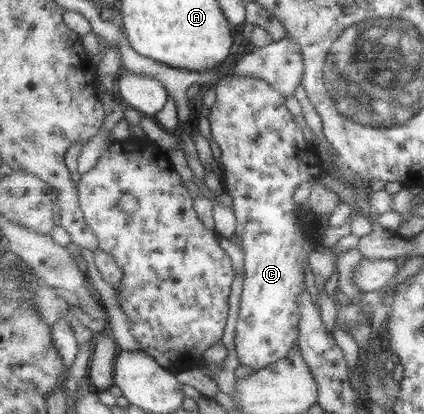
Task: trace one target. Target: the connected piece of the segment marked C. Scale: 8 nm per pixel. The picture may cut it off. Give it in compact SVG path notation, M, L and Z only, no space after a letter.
M227 76L222 78L216 84L217 91L217 102L212 108L207 110L208 119L210 120L211 126L211 137L217 142L218 146L222 150L222 155L219 162L222 164L225 176L225 183L227 192L230 194L233 200L233 211L238 219L238 226L236 234L242 239L241 246L245 255L245 265L244 265L244 285L241 293L240 300L240 310L238 314L238 321L235 327L235 338L234 347L238 355L238 359L241 364L256 368L260 370L261 368L267 367L271 364L277 363L279 360L287 357L293 349L293 345L298 345L298 341L301 335L301 316L303 313L299 309L299 294L303 292L305 288L303 279L305 279L305 261L309 266L309 258L311 257L311 252L305 252L303 249L304 240L308 240L309 243L313 243L314 246L319 245L321 241L317 238L316 227L318 227L317 217L313 217L311 211L305 211L302 205L296 205L293 203L293 193L297 191L297 187L302 183L308 181L317 181L325 173L324 163L319 153L316 151L315 145L310 141L307 141L307 137L303 135L303 129L297 125L297 121L293 119L293 113L287 109L285 105L285 97L277 88L273 87L272 84L263 78L258 78L257 76Z

